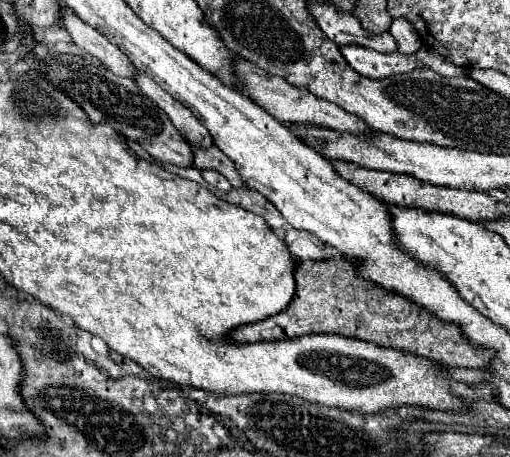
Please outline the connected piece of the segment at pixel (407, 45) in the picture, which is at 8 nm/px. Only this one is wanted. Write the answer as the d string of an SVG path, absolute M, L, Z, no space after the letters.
M397 18L391 24L391 34L395 36L397 44L399 44L399 52L403 54L413 54L415 50L422 47L422 40L417 36L415 28L411 26L411 22L407 22L405 18Z

